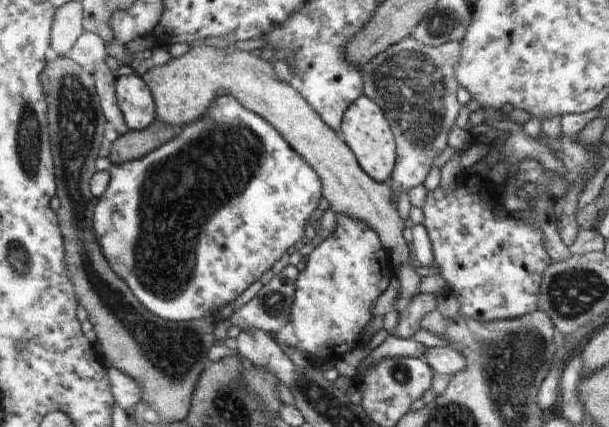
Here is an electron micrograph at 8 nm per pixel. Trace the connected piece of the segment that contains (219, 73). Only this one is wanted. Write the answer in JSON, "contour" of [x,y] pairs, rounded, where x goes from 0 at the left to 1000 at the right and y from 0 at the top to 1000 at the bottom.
{"contour":[[[386,98],[373,110],[330,103],[314,110],[302,129],[281,136],[264,152],[248,152],[246,164],[232,180],[248,211],[256,246],[258,279],[279,295],[299,297],[312,290],[342,260],[363,213],[373,213],[374,222],[389,232],[402,255],[437,279],[517,398],[529,429],[529,461],[540,471],[542,487],[557,506],[581,511],[598,529],[606,529],[622,553],[626,574],[632,581],[650,630],[649,649],[655,656],[657,679],[649,703],[649,724],[652,731],[663,731],[680,696],[691,686],[690,658],[695,649],[688,646],[681,637],[681,628],[672,618],[672,609],[677,604],[675,578],[667,550],[665,520],[655,506],[650,487],[652,471],[647,473],[644,459],[644,433],[634,426],[617,426],[593,396],[583,361],[563,330],[560,314],[527,279],[527,272],[501,237],[481,194],[458,185],[448,164],[448,152],[440,145],[440,131],[419,131],[415,122],[388,115],[384,105]]]}

